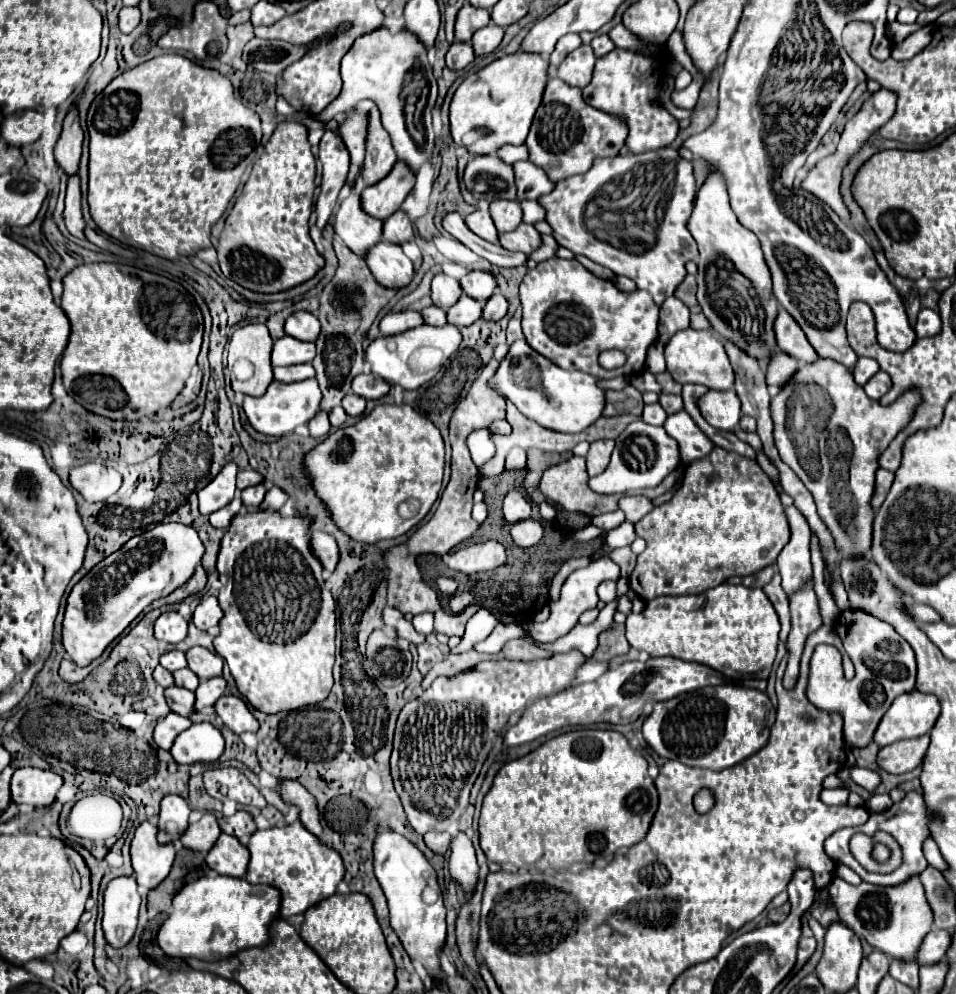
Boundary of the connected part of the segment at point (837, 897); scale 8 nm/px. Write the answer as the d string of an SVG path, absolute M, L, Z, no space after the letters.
M920 875L910 877L904 881L904 885L894 887L878 887L872 883L860 883L854 887L840 877L834 877L828 891L836 911L842 915L842 919L846 917L844 923L854 929L858 937L864 937L874 949L892 957L914 959L918 945L934 921L932 907L924 897L924 885L920 885Z

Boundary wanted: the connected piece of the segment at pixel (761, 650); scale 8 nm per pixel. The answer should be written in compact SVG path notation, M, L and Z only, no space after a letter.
M718 585L700 595L662 595L646 601L640 613L626 619L626 639L650 657L678 657L704 663L728 679L768 679L776 659L780 621L762 589Z

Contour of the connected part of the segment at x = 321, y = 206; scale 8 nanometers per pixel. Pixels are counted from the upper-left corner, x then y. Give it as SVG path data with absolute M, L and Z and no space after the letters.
M336 131L324 133L324 137L320 141L320 163L324 167L324 173L322 173L320 197L316 203L316 213L318 213L316 223L322 229L334 211L340 189L348 181L350 157L348 157L348 149L346 149L342 137Z

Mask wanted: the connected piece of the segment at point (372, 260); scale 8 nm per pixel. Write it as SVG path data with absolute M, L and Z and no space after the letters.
M380 241L368 251L366 263L368 269L372 269L376 283L384 285L384 289L402 289L414 277L414 265L400 245Z

